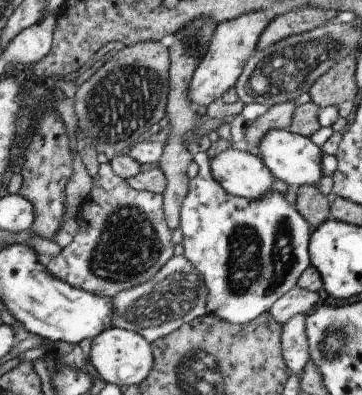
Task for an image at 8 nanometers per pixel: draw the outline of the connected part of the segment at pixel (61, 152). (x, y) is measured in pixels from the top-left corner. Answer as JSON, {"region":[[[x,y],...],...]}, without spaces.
{"region":[[[49,112],[45,114],[45,120],[39,124],[39,132],[31,140],[31,148],[25,151],[25,166],[22,167],[22,185],[19,193],[27,200],[31,200],[35,208],[35,220],[30,226],[31,230],[47,240],[53,240],[57,230],[63,224],[65,218],[66,184],[73,172],[74,156],[69,148],[70,139],[62,118]]]}

